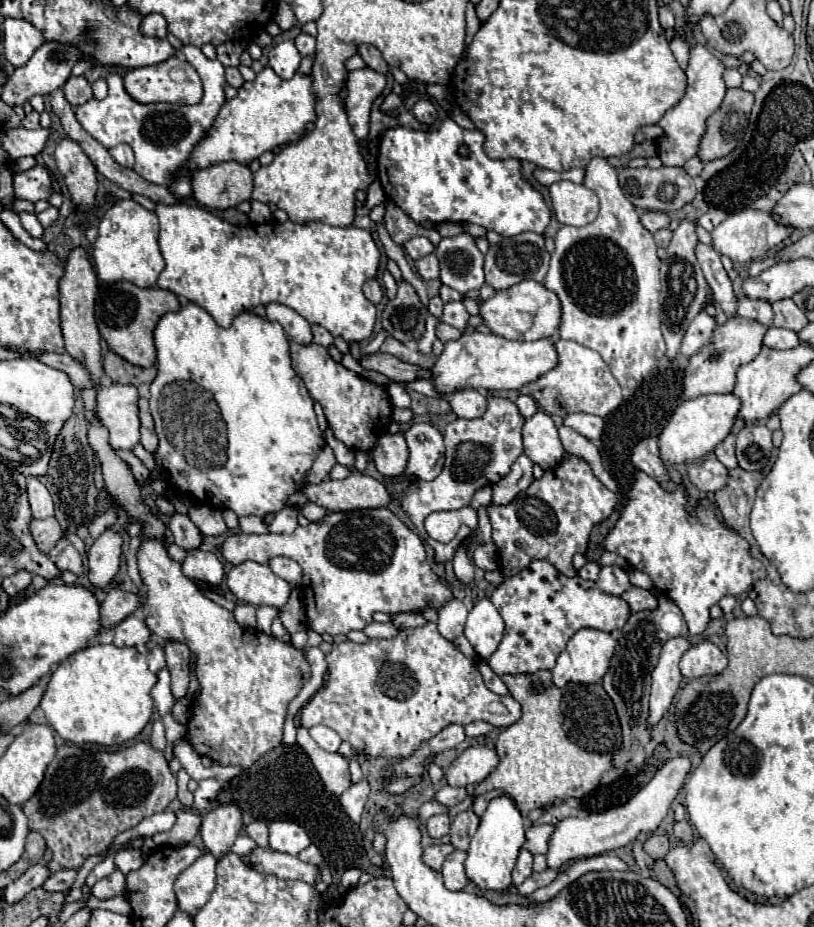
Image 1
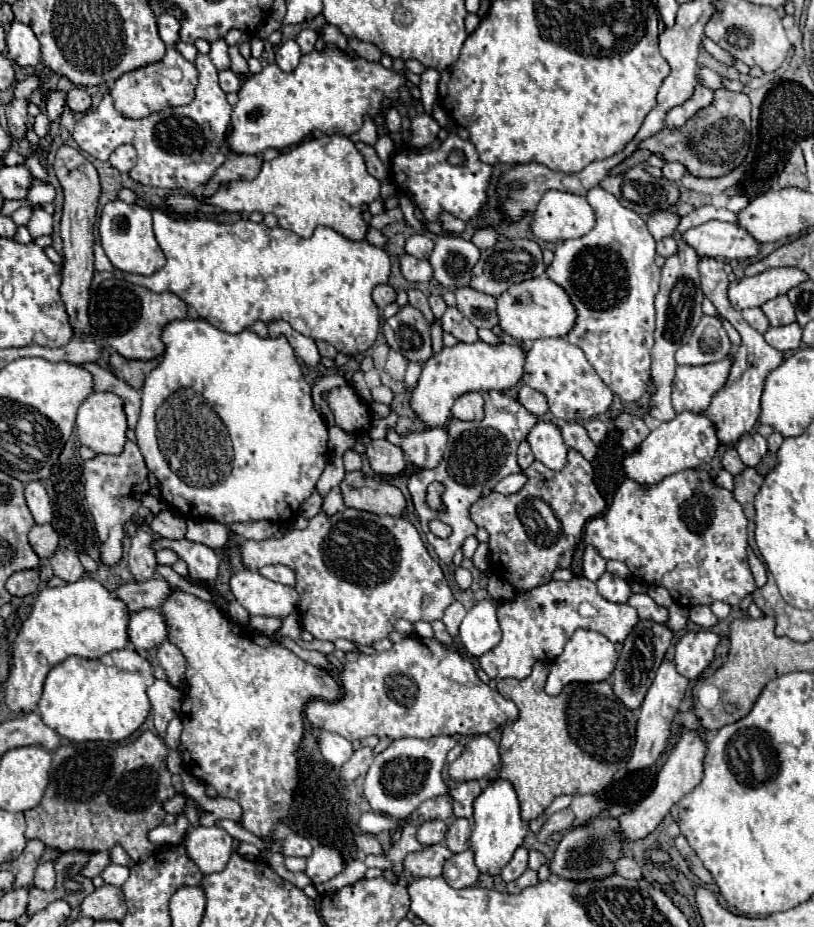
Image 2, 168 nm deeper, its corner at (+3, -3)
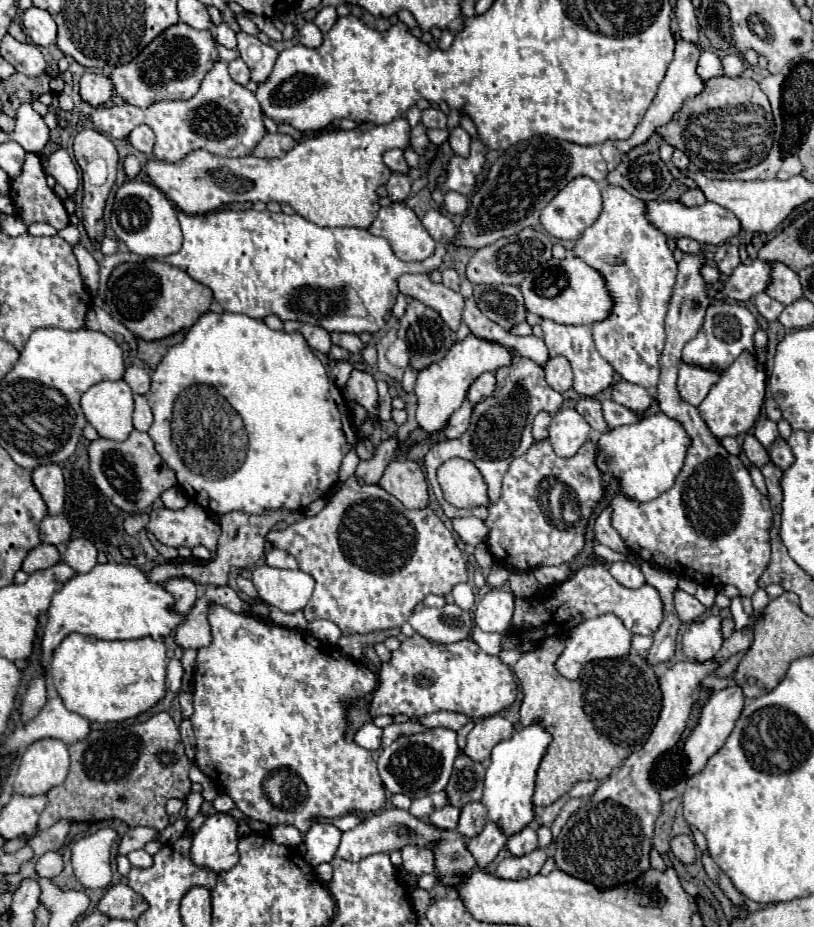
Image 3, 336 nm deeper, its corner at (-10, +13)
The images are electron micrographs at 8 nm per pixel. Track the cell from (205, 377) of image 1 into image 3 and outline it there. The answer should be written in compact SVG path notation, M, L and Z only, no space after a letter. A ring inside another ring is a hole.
M230 312L202 314L200 320L188 330L186 338L174 348L170 348L164 360L158 364L158 368L152 374L152 386L146 392L146 398L154 414L154 422L148 434L156 442L156 450L160 452L162 460L170 470L176 472L180 488L186 492L186 496L192 502L220 516L234 510L240 510L246 514L264 514L268 510L304 510L314 500L324 496L338 482L338 470L340 470L342 458L356 446L356 440L358 440L356 430L352 430L352 420L348 418L348 404L340 388L328 378L326 368L308 348L308 344L304 344L304 338L298 332L292 332L292 334L276 332L268 328L262 320L254 320L246 314L230 314Z

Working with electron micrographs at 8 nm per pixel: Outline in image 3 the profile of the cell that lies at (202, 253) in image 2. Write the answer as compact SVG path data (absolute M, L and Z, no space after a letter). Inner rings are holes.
M222 210L208 214L178 212L184 234L184 244L178 254L170 254L164 262L182 268L196 282L208 286L214 298L226 312L240 312L262 320L270 314L282 322L300 320L324 328L326 332L380 332L392 316L392 306L398 296L398 278L406 272L432 274L440 268L446 245L438 244L436 252L422 262L402 262L394 256L388 240L372 236L362 228L320 228L306 218L294 214L274 214L270 210Z

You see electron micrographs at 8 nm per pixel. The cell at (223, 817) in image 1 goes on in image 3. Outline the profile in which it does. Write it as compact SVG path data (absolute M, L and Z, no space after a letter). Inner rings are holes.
M226 814L208 816L198 834L194 834L190 858L196 866L216 874L238 864L238 822Z

